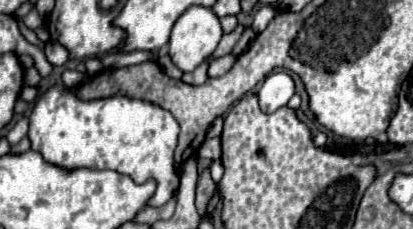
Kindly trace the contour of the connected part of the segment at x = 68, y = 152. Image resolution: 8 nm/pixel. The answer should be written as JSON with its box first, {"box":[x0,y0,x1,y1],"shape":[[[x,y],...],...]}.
{"box":[27,85,179,207],"shape":[[[61,85],[47,89],[35,101],[35,107],[29,115],[27,137],[33,151],[39,151],[45,161],[59,167],[113,169],[129,175],[135,183],[157,179],[157,191],[149,205],[161,207],[171,199],[179,185],[177,163],[173,161],[177,133],[177,121],[159,105],[125,95],[83,101],[71,89]]]}

